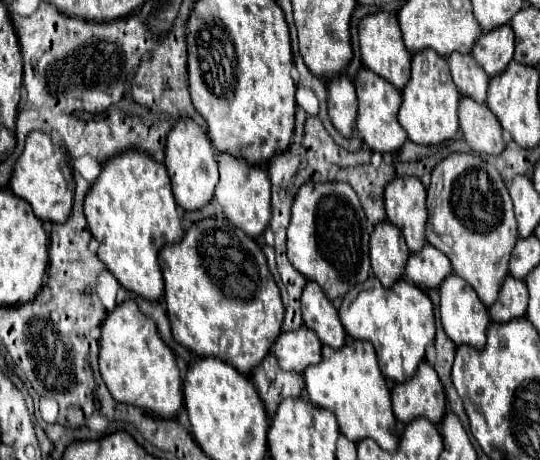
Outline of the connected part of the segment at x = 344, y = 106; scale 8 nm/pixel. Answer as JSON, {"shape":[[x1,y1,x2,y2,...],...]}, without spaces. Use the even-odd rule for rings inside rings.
{"shape":[[339,76,329,82,329,118,333,126,345,136,351,138,355,130,355,112,357,112,357,96,355,86,345,76]]}

